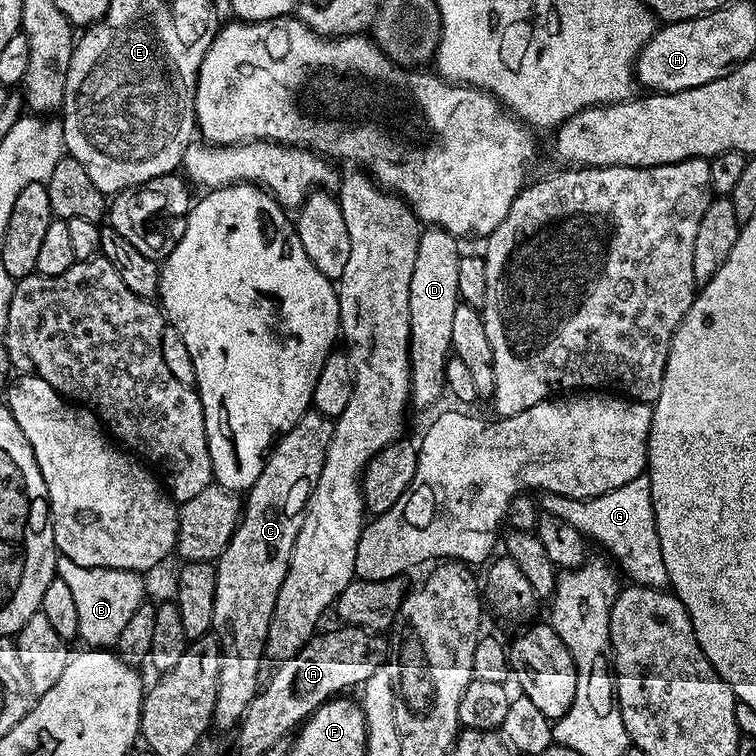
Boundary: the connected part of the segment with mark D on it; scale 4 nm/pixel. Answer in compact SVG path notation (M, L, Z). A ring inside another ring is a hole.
M425 227L418 238L418 255L414 258L414 274L410 274L410 350L408 361L412 371L410 404L415 408L428 408L440 395L445 395L444 371L452 351L450 329L454 310L462 303L458 290L458 262L462 255L461 241L441 228Z

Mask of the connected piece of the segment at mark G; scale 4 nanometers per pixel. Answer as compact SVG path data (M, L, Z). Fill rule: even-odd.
M647 474L638 476L609 493L595 496L592 500L575 500L562 494L546 492L539 497L538 504L545 513L562 518L562 521L576 527L585 537L592 540L594 538L598 543L604 544L605 550L609 552L607 555L615 561L623 575L625 572L629 576L627 579L631 583L647 588L669 587L666 562L662 558L662 546L658 542L658 526Z

